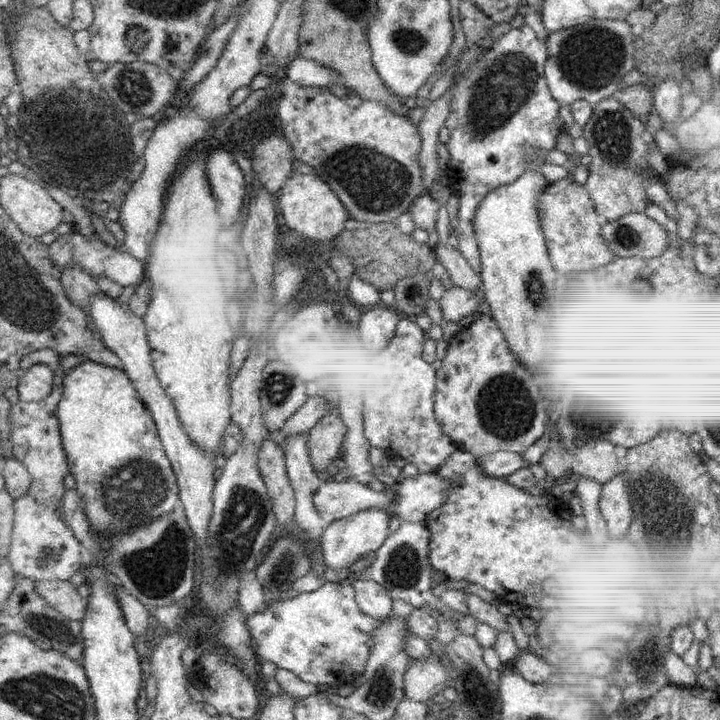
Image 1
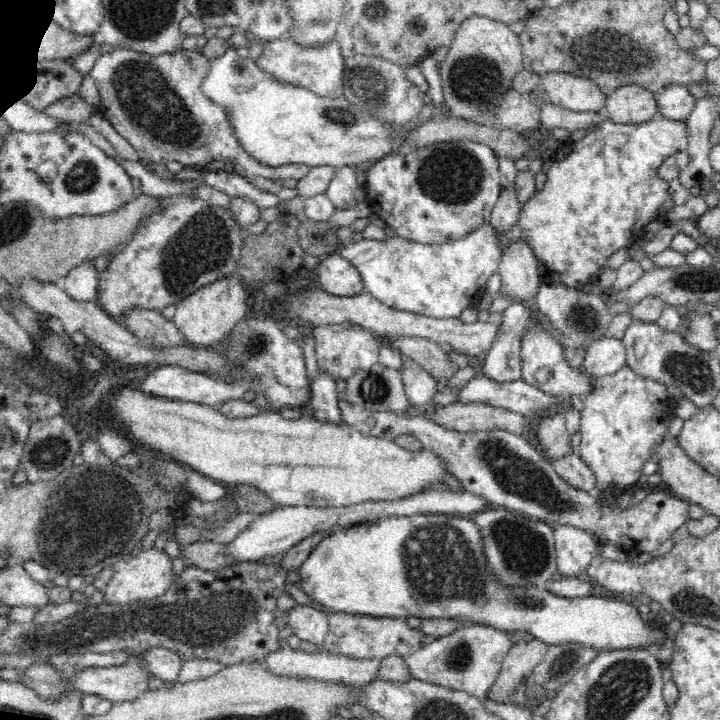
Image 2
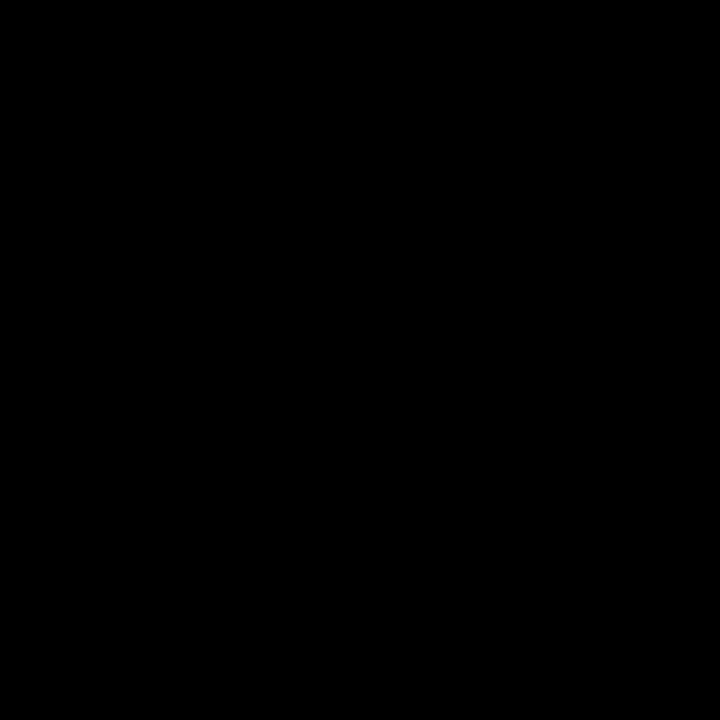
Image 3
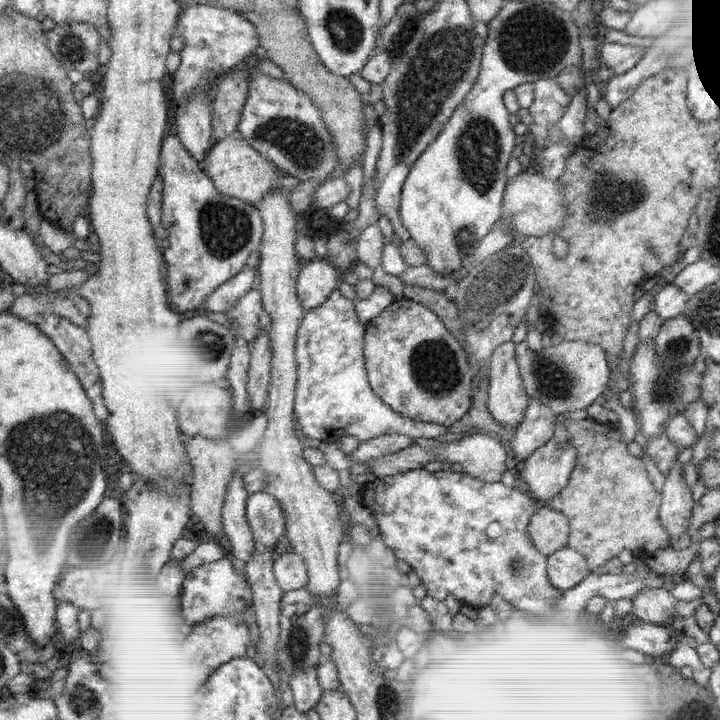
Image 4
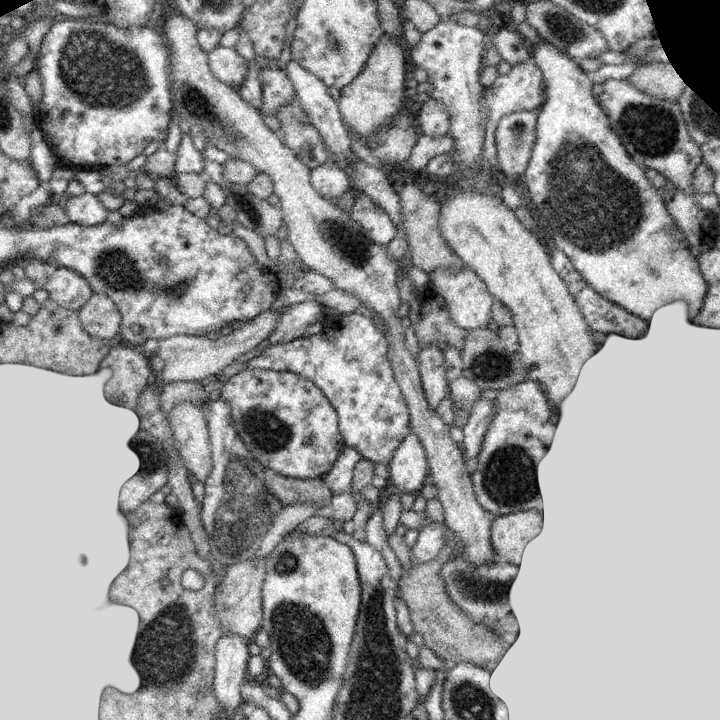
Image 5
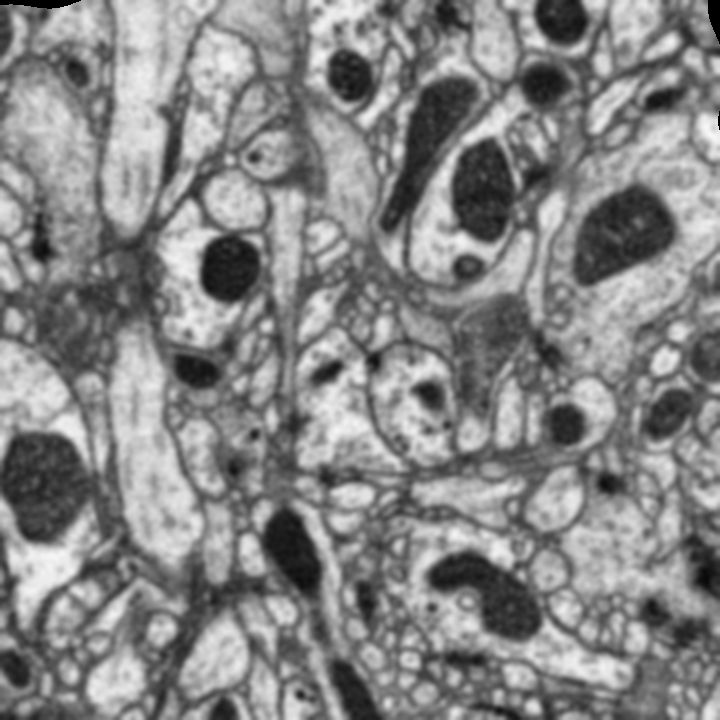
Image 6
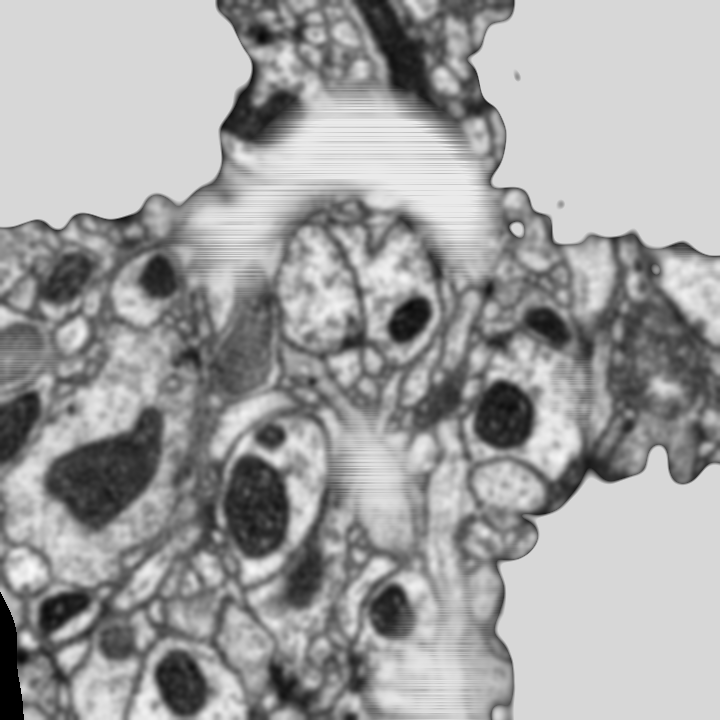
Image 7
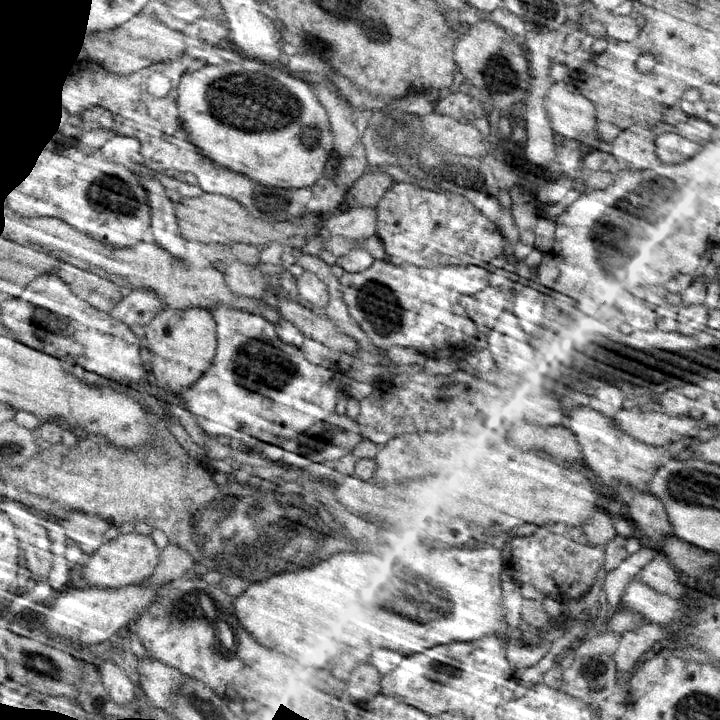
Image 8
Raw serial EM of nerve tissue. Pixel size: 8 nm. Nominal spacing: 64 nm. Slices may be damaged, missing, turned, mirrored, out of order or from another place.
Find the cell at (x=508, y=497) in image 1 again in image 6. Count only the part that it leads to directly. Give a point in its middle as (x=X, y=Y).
(x=447, y=558)

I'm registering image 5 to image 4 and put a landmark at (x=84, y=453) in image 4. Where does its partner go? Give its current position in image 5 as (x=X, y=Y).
(x=562, y=220)

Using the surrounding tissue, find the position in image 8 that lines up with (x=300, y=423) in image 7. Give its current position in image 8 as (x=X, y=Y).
(x=318, y=169)

